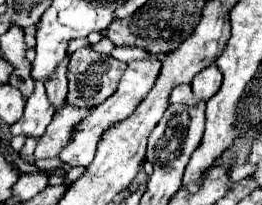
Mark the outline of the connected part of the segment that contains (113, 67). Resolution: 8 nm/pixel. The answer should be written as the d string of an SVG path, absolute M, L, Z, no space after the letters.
M90 45L70 53L70 61L68 61L68 103L72 107L88 107L88 109L100 105L102 101L106 101L116 91L124 67L128 67L128 65L110 57L110 55L102 55L102 53L94 51Z

